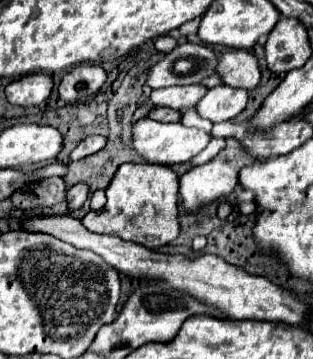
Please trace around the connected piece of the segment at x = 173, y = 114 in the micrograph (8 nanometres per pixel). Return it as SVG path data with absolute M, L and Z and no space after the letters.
M154 107L146 117L160 123L174 123L174 121L180 121L180 115L182 115L180 111L174 111L170 107Z

